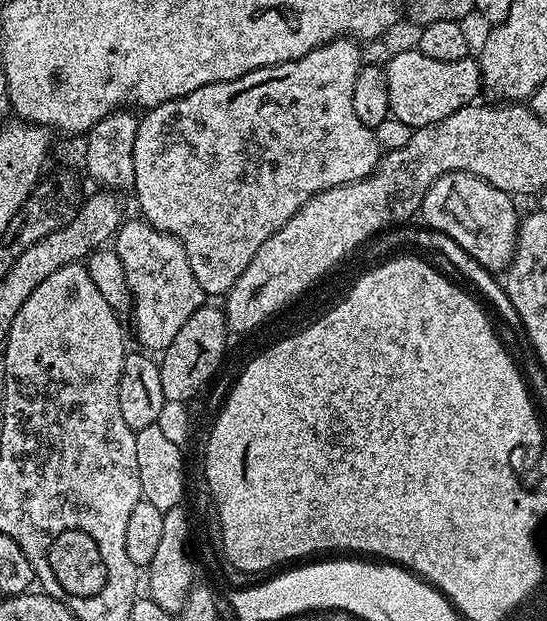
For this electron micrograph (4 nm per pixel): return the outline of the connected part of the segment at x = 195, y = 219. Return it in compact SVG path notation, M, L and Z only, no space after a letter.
M352 38L332 40L320 44L303 58L272 64L270 68L256 68L253 72L243 74L234 80L221 80L218 84L208 84L178 100L168 100L159 106L148 109L138 119L135 134L135 182L132 191L137 192L137 204L141 207L140 215L151 226L171 234L187 250L187 262L191 262L191 271L195 274L199 286L205 291L206 297L224 297L235 286L239 274L247 270L247 262L255 258L259 246L267 242L275 230L282 228L294 214L299 211L315 194L340 184L350 184L356 180L367 178L377 169L383 155L383 149L375 138L372 128L363 126L355 115L355 78L363 67L363 52L358 41Z

